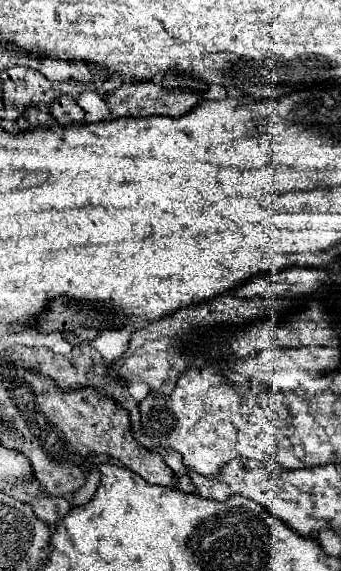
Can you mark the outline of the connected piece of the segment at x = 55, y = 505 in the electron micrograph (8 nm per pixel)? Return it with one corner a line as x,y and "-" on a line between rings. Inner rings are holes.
44,495
44,497
40,497
40,499
34,501
32,509
36,511
38,519
42,519
44,523
48,523
50,529
56,529
56,523
70,511
71,505
64,498

